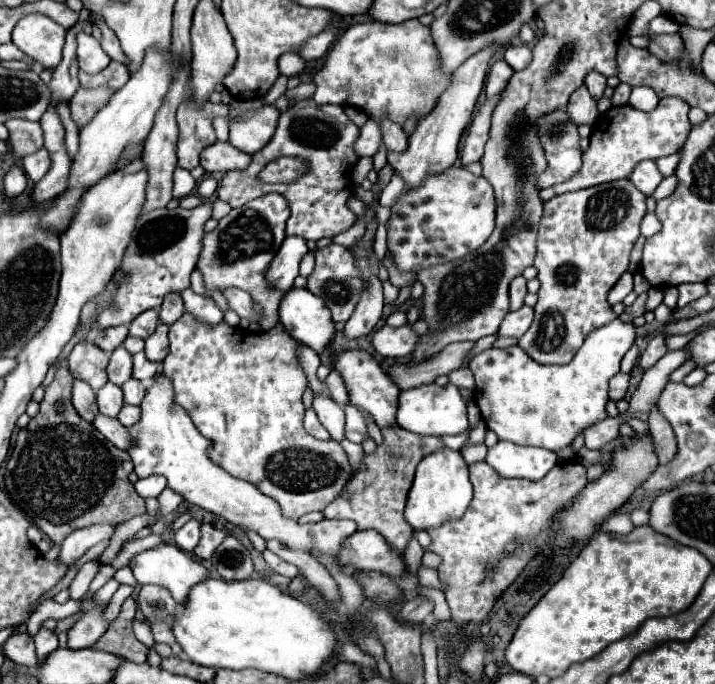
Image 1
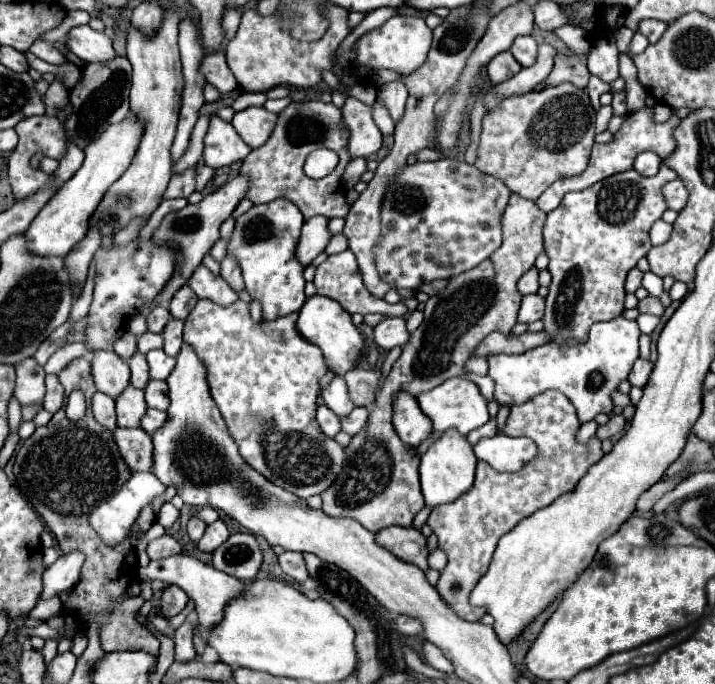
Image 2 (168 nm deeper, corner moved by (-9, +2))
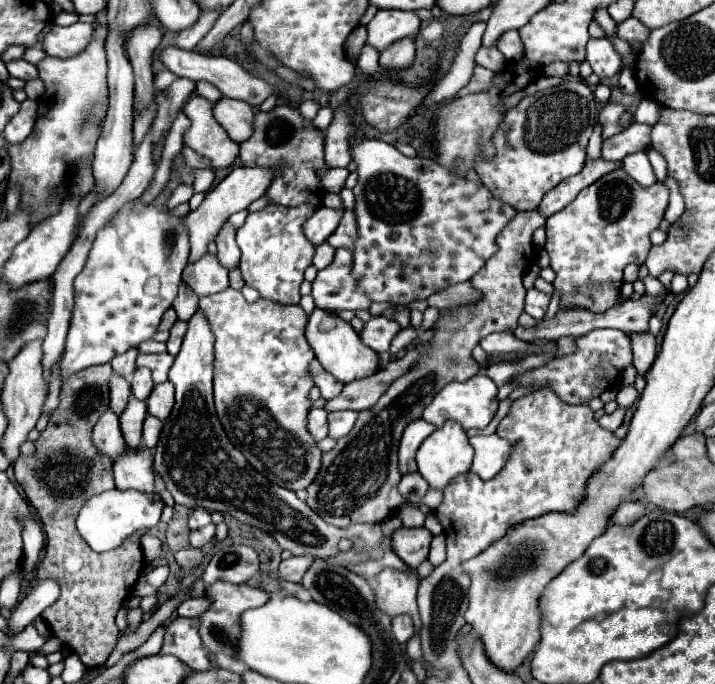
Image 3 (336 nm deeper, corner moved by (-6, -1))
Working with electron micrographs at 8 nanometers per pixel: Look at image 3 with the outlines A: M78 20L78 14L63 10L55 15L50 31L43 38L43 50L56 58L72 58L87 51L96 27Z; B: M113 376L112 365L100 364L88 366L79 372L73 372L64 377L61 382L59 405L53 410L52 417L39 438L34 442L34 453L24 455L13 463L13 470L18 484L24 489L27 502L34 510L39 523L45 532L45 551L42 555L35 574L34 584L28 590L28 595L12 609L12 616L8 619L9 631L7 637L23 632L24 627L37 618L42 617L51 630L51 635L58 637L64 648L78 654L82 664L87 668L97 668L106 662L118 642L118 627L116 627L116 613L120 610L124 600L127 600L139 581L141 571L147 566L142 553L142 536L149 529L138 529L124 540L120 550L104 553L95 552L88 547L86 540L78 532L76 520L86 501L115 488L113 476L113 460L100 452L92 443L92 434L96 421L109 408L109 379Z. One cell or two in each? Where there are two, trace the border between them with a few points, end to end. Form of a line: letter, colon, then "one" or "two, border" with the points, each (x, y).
A: two, border (78, 21), (66, 26), (52, 23)
B: two, border (34, 583), (39, 579), (54, 577), (59, 584), (59, 595), (55, 602), (41, 616)

